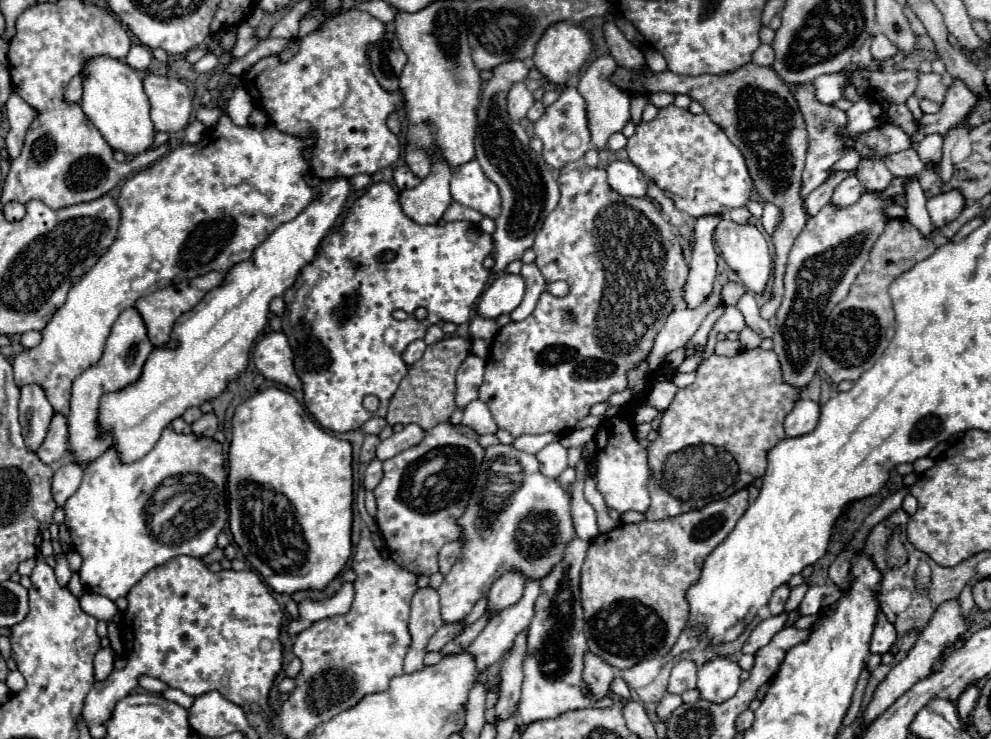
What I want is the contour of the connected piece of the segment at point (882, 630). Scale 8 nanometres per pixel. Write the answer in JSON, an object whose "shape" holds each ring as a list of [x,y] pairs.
{"shape":[[[880,612],[878,614],[878,622],[872,634],[872,644],[870,644],[870,652],[872,654],[886,654],[890,650],[890,646],[896,642],[896,628],[886,620],[886,616]]]}

